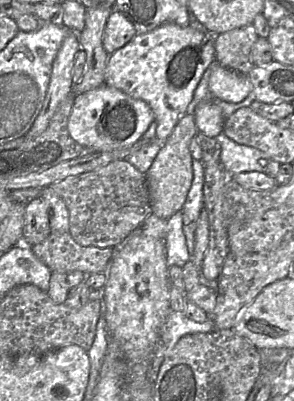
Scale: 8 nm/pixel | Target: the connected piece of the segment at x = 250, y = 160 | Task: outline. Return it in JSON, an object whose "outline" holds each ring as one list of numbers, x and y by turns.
{"outline":[[223,132,215,138,221,147,220,161,231,175,252,171,264,173,268,164,267,160,273,160,259,149,234,142]]}

